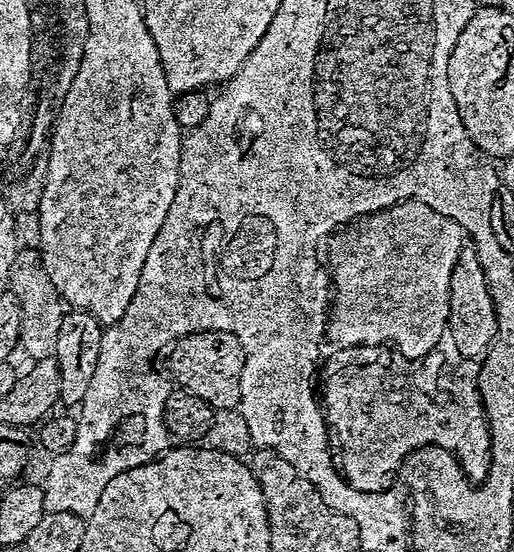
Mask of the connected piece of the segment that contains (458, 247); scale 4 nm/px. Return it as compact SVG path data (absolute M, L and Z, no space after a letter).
M403 200L381 212L361 216L327 237L332 303L326 336L344 348L363 344L393 344L406 360L420 360L446 334L450 310L450 274L466 242L462 226L417 200Z

